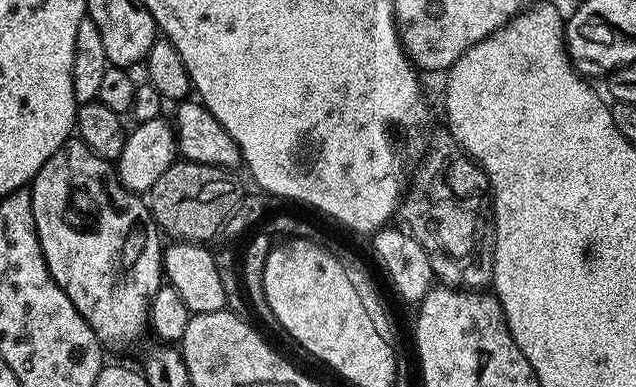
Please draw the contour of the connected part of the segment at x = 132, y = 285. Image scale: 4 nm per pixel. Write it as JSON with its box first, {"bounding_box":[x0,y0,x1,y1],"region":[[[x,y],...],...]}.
{"bounding_box":[30,140,162,351],"region":[[[69,140],[60,146],[58,152],[42,164],[30,189],[40,247],[56,283],[70,296],[74,308],[78,308],[86,324],[90,324],[101,346],[112,351],[138,345],[144,333],[149,333],[150,300],[162,285],[162,234],[147,201],[124,186],[117,167],[109,159],[98,156],[81,140]]]}

